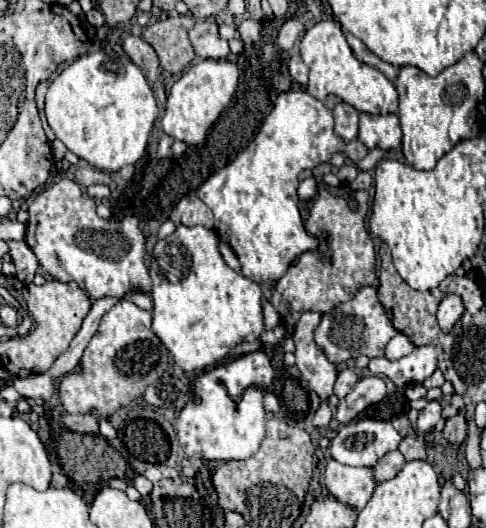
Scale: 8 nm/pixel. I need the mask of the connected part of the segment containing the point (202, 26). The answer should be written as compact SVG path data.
M211 19L197 21L189 31L189 41L195 53L203 59L225 59L229 55L229 45L219 35L219 25Z

